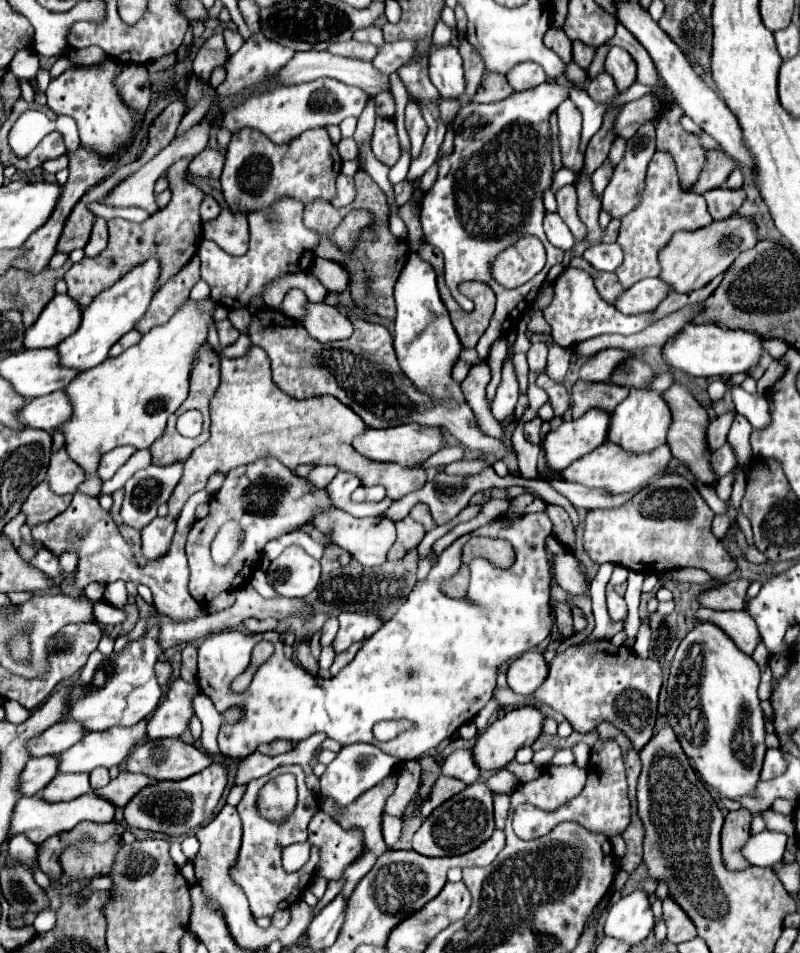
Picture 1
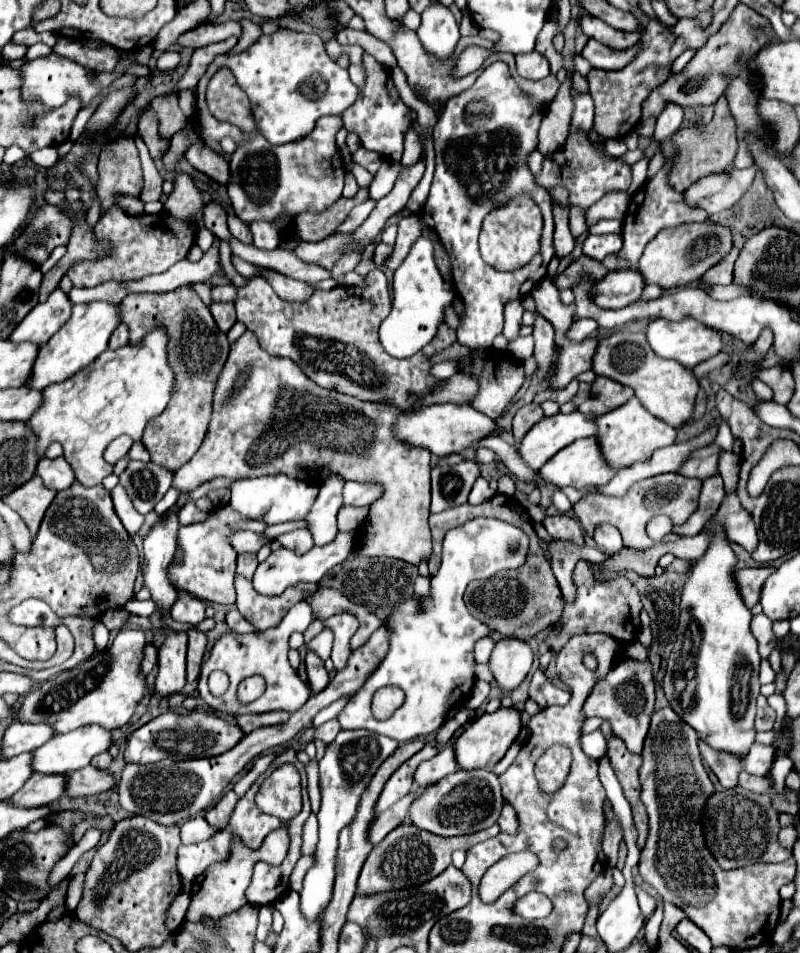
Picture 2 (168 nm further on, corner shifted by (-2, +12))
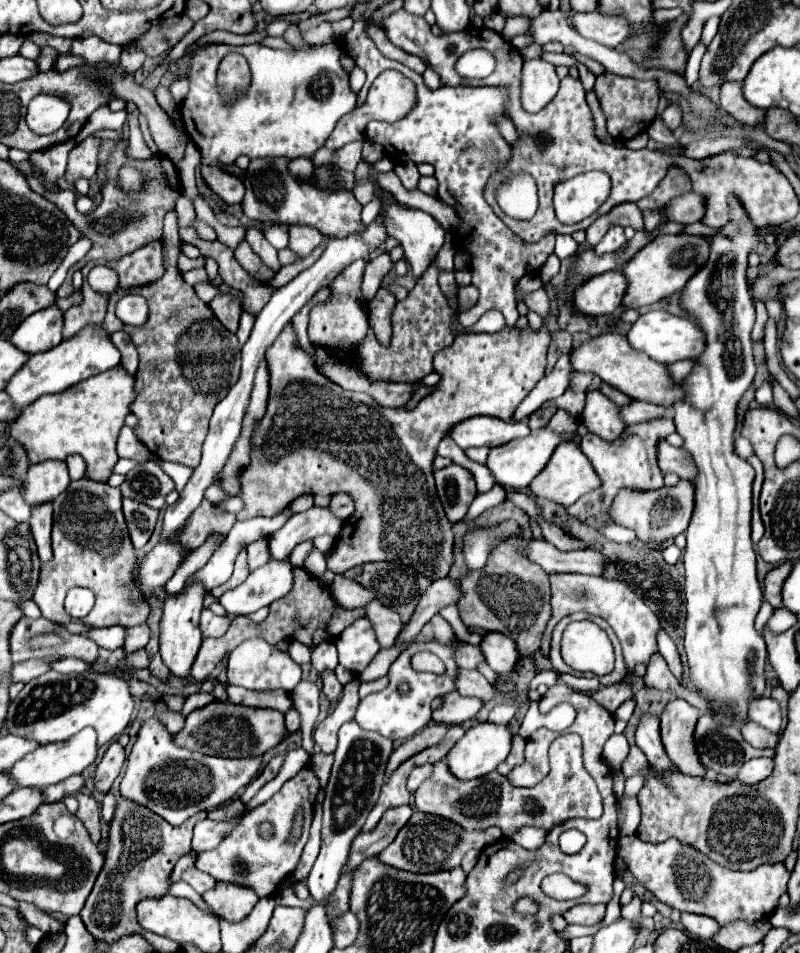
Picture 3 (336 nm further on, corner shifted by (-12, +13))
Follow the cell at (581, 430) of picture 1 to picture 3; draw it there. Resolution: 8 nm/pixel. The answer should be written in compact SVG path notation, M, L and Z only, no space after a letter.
M541 428L539 432L533 432L527 438L517 438L503 446L491 448L485 466L491 470L491 474L499 486L511 488L511 490L525 490L529 486L529 482L541 472L541 468L545 468L555 446L563 440L573 440L573 436L557 436L557 434Z

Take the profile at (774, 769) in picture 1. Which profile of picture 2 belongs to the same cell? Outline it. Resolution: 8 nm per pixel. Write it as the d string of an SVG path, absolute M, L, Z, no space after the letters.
M753 743L749 755L743 759L743 769L751 775L767 775L775 759L775 749L771 745Z

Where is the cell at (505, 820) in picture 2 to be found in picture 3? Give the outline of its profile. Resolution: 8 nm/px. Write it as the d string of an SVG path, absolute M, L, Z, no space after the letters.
M523 826L515 836L513 842L521 844L525 850L537 850L543 842L545 842L547 832L541 828L533 828L533 826Z

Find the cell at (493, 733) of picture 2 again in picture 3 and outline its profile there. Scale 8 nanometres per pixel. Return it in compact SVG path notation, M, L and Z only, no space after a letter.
M481 722L467 730L467 734L449 750L447 754L447 766L451 768L453 776L461 780L473 780L481 778L489 772L493 772L509 754L511 750L511 732L507 726L497 726L491 722Z

